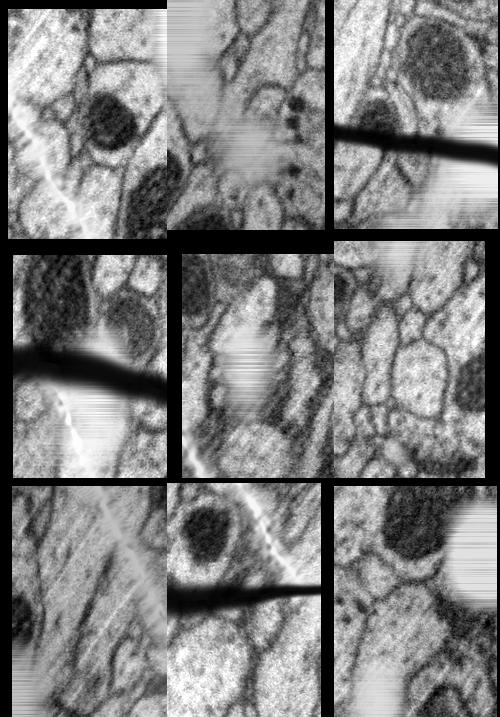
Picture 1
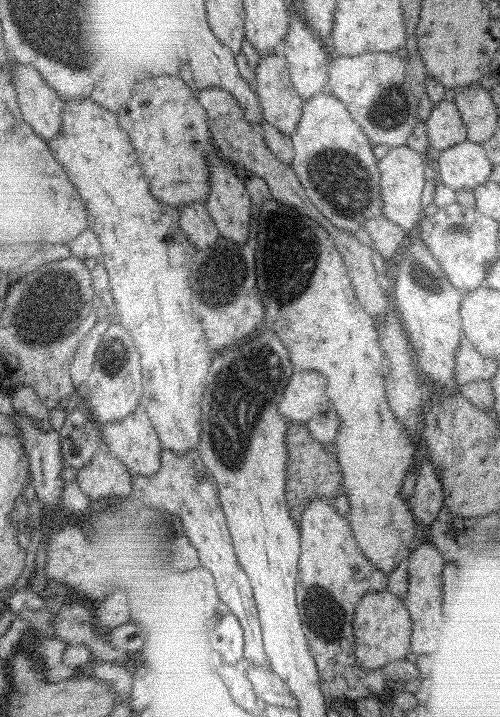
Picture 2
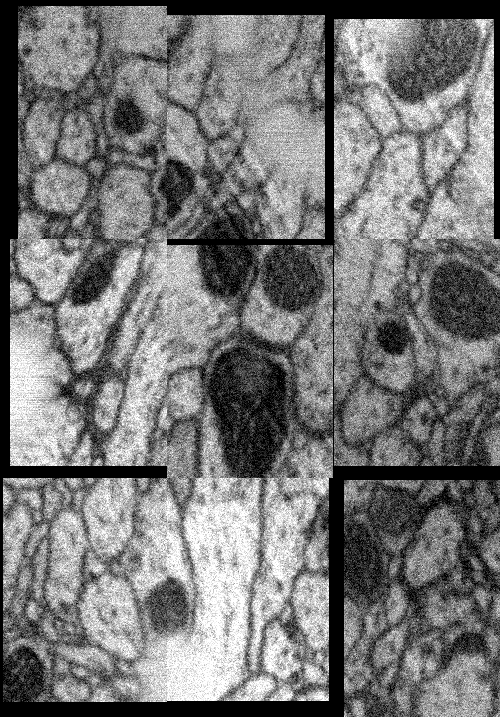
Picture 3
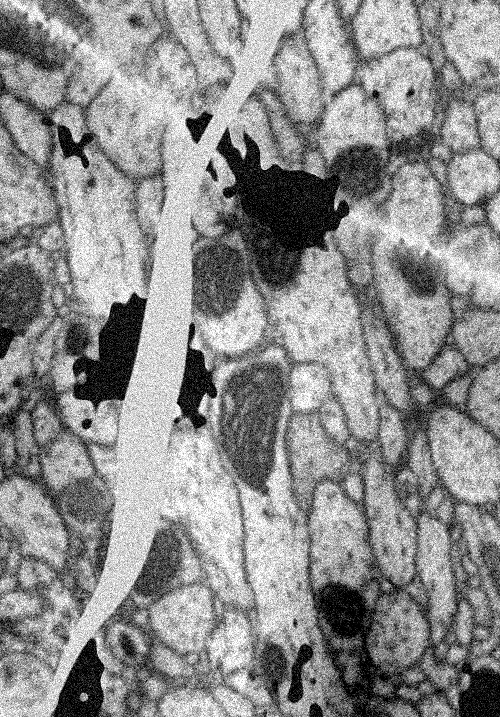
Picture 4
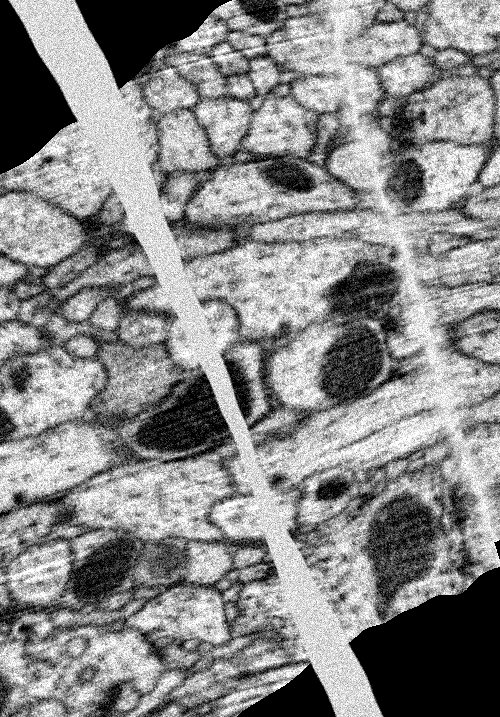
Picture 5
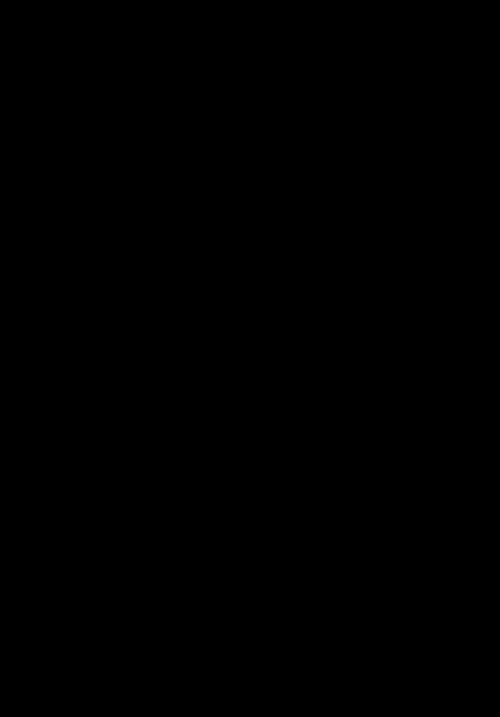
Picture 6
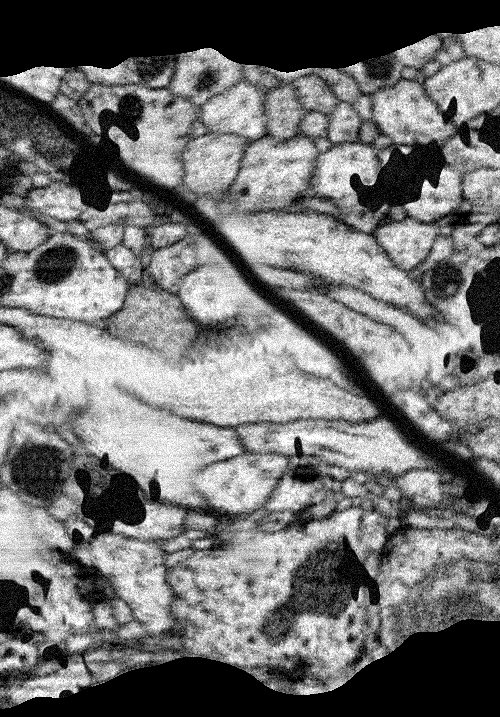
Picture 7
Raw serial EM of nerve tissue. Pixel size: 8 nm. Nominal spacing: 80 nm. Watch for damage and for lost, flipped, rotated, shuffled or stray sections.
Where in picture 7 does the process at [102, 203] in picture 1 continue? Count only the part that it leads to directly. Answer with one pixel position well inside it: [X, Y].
[409, 244]

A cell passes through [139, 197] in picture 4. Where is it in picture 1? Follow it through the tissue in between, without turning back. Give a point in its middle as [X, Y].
[148, 274]

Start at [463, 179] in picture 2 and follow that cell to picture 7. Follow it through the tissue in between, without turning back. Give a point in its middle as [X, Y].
[433, 193]

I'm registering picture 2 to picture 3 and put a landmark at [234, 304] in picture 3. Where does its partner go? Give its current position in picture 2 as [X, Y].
[273, 305]

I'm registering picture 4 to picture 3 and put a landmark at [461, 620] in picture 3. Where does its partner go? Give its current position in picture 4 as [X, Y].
[25, 613]

